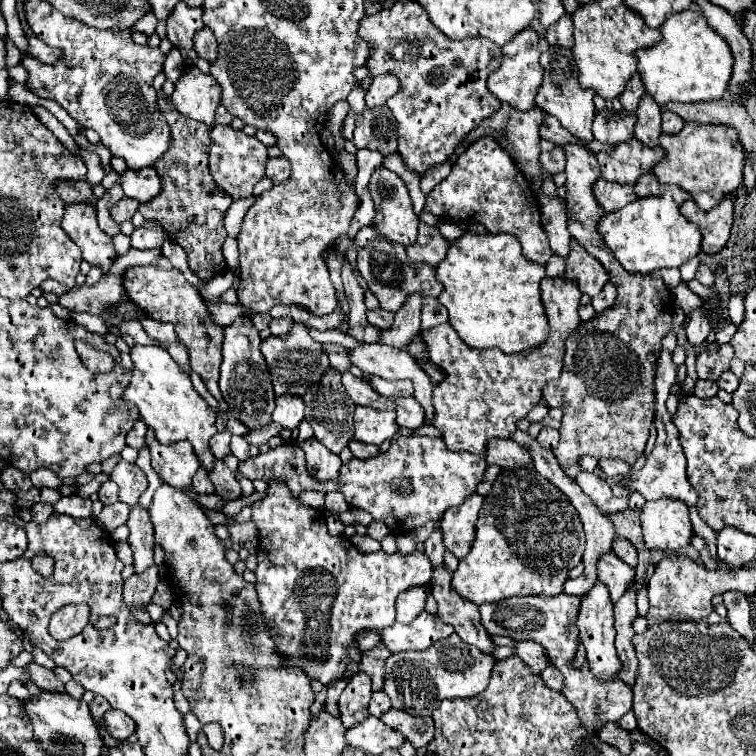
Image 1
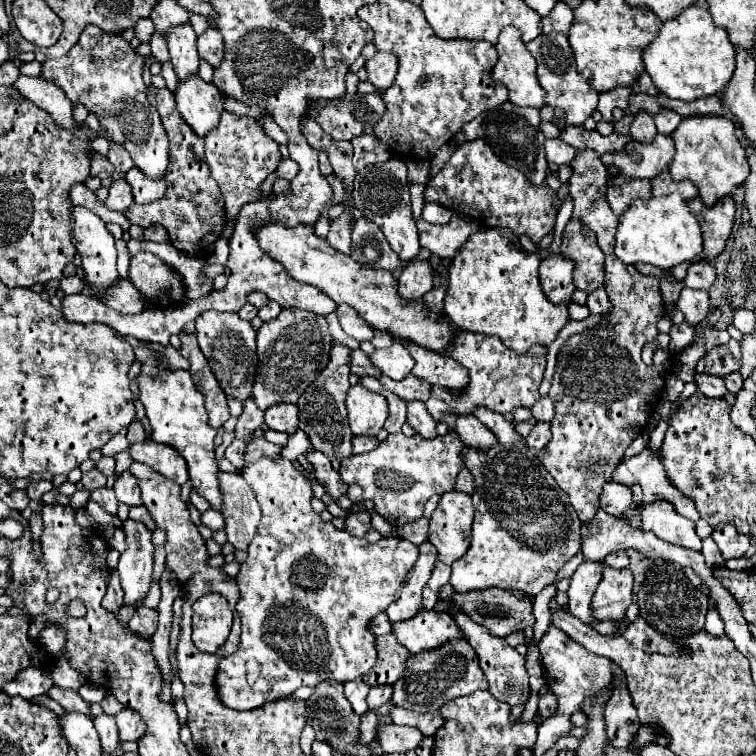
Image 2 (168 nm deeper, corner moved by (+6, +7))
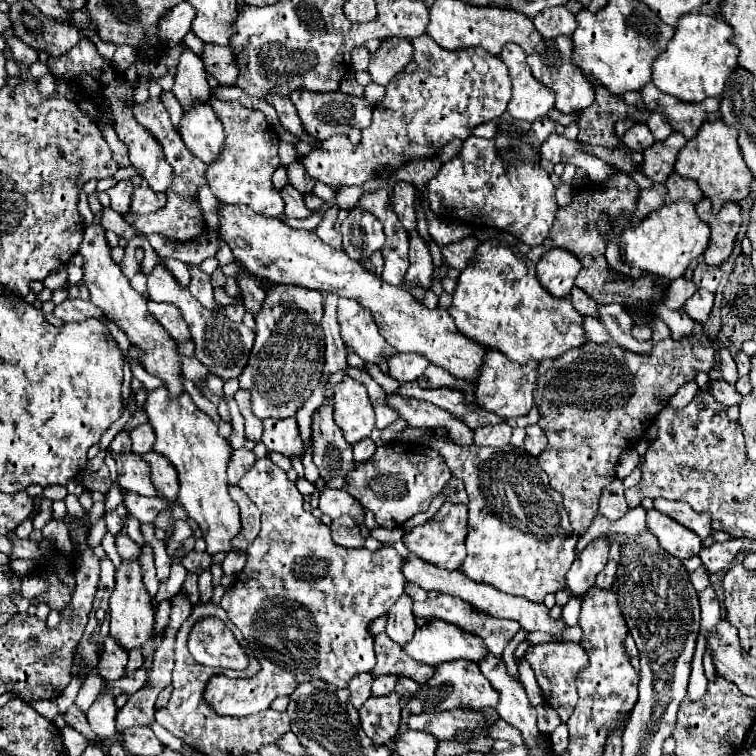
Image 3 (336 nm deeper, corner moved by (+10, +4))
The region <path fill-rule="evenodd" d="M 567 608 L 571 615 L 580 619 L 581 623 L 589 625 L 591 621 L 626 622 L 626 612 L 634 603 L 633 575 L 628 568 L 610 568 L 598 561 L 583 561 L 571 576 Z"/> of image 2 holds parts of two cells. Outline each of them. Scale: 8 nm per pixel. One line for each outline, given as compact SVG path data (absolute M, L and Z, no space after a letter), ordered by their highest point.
M583 561L571 576L567 608L571 615L580 619L581 623L589 625L595 620L591 610L594 591L602 580L603 563L598 561Z
M603 565L602 580L594 591L591 602L595 620L625 623L626 612L633 603L632 571Z

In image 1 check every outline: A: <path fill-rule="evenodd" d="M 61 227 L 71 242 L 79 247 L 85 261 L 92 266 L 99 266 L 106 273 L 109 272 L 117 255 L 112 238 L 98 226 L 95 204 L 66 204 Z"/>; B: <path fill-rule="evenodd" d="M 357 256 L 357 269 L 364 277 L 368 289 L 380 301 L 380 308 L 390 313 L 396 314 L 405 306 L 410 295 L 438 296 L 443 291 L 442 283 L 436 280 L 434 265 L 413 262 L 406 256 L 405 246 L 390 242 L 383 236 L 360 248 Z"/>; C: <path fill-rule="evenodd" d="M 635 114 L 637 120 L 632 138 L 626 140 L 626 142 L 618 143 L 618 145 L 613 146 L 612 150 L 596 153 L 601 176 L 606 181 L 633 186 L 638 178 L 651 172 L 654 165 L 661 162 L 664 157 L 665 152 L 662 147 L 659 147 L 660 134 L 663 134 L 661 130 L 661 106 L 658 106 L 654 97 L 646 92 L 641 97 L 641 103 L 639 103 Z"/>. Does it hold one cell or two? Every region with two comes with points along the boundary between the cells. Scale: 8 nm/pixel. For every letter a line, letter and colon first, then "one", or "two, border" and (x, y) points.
A: one
B: one
C: two, border (632, 136), (648, 146), (658, 146)

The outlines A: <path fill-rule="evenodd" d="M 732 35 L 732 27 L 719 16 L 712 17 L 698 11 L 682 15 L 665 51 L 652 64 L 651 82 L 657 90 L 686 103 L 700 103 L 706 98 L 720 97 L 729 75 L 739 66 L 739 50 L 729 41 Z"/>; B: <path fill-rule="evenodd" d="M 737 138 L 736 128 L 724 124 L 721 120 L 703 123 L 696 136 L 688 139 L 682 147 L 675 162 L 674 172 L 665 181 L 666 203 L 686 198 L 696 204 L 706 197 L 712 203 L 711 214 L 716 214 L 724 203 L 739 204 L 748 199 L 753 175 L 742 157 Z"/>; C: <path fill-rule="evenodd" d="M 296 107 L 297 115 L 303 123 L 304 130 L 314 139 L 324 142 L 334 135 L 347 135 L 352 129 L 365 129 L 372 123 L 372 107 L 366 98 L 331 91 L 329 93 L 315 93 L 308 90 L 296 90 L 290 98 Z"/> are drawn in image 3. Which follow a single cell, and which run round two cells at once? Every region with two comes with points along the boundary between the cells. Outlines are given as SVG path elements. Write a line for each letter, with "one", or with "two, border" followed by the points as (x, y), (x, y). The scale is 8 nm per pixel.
A: one
B: two, border (674, 172), (691, 178), (698, 185), (703, 196)
C: one

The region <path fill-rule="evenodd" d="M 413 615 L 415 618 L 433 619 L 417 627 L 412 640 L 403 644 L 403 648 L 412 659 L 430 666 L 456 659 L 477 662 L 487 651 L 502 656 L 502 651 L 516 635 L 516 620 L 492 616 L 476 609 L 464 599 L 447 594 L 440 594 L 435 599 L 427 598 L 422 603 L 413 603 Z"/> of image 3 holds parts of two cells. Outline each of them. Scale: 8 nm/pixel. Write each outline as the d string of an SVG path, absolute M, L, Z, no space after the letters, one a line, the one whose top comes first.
M440 594L435 599L427 598L426 601L413 603L413 615L418 618L441 619L447 623L453 623L456 627L464 629L477 635L484 641L487 651L494 653L494 655L502 656L502 651L508 645L509 641L516 635L516 620L503 619L490 615L476 609L472 603L464 601L452 595Z
M434 618L417 627L403 648L412 659L430 666L456 659L477 662L487 653L484 641L477 635Z

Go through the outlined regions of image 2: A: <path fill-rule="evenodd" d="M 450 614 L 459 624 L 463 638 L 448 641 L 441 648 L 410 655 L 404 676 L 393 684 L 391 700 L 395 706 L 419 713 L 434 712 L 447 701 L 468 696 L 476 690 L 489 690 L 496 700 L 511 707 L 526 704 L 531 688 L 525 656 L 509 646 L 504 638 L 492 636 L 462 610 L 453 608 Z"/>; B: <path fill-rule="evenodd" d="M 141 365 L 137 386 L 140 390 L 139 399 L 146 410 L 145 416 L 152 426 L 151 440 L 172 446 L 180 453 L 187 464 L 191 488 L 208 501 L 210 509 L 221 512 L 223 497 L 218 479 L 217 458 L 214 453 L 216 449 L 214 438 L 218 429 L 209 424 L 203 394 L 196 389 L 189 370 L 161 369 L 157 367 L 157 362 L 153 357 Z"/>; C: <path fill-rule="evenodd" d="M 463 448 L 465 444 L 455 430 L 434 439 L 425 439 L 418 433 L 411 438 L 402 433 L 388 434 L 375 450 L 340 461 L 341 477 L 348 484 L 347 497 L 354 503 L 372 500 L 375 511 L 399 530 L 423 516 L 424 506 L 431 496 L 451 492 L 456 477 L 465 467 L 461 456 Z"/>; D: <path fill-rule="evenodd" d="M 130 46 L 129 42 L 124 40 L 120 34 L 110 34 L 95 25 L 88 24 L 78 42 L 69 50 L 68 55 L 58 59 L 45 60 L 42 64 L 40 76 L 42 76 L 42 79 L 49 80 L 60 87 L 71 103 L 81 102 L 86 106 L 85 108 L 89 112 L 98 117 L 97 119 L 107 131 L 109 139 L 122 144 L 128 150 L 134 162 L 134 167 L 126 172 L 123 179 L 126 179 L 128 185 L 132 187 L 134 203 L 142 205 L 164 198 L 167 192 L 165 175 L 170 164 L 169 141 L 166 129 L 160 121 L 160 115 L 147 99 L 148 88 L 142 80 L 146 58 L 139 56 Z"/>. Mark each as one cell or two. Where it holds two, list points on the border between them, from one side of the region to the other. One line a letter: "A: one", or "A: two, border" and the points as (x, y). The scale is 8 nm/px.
A: two, border (463, 636), (475, 652), (479, 667), (489, 689)
B: one
C: one
D: two, border (134, 167), (137, 167), (152, 179), (164, 179)

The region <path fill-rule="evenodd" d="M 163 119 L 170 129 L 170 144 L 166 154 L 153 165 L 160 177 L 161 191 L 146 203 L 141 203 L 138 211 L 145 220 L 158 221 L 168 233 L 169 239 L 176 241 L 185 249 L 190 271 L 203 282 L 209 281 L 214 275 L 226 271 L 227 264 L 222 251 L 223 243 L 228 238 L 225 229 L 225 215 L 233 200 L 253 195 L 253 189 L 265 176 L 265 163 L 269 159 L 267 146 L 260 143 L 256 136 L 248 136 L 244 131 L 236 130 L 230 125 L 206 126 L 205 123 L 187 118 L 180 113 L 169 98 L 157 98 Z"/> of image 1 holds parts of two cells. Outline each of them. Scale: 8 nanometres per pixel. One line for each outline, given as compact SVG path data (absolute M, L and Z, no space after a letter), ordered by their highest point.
M165 96L157 98L158 106L163 119L166 119L170 129L170 144L166 154L158 159L153 165L160 177L161 191L146 203L141 203L138 211L145 220L158 221L162 228L168 233L169 239L176 241L183 249L185 249L188 259L190 271L195 273L203 282L209 281L214 275L220 275L222 271L226 271L227 264L222 251L223 243L228 238L225 229L225 215L228 208L232 205L232 198L217 185L212 178L209 168L209 145L211 143L211 131L213 126L206 126L205 123L195 121L195 119L187 118L187 115L180 113L169 98Z
M213 125L209 145L209 168L213 180L230 195L232 200L253 195L253 189L265 176L265 163L269 159L267 146L256 136L248 136L244 131L230 125Z

